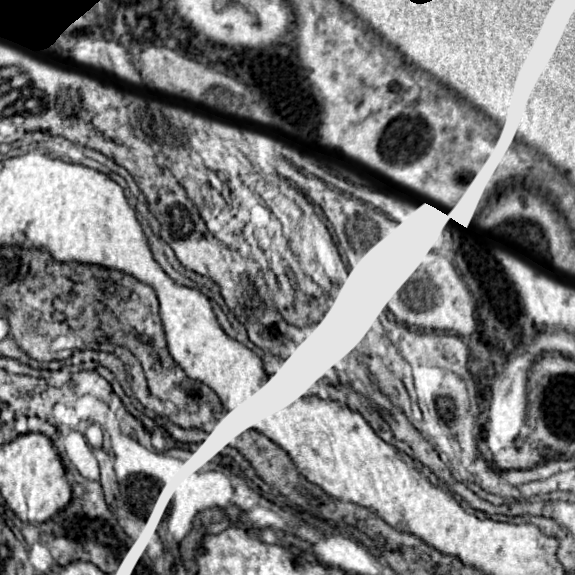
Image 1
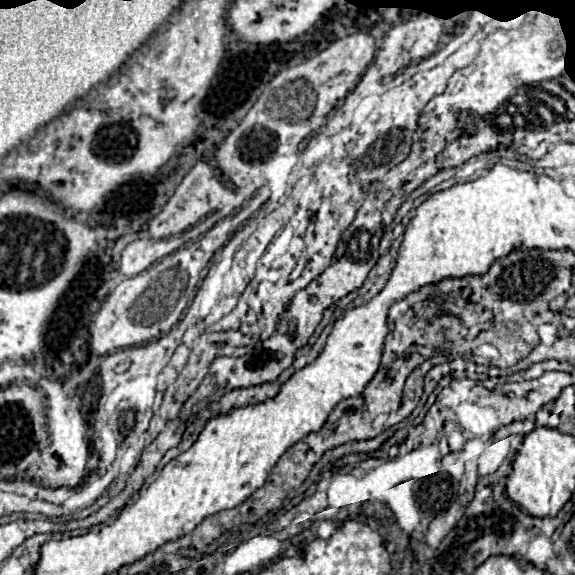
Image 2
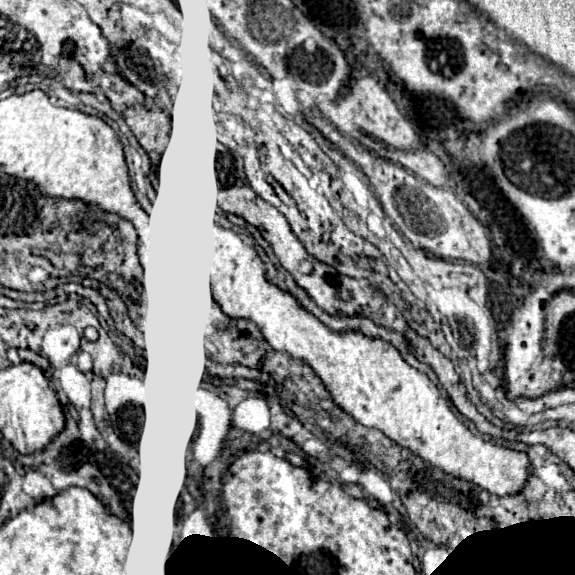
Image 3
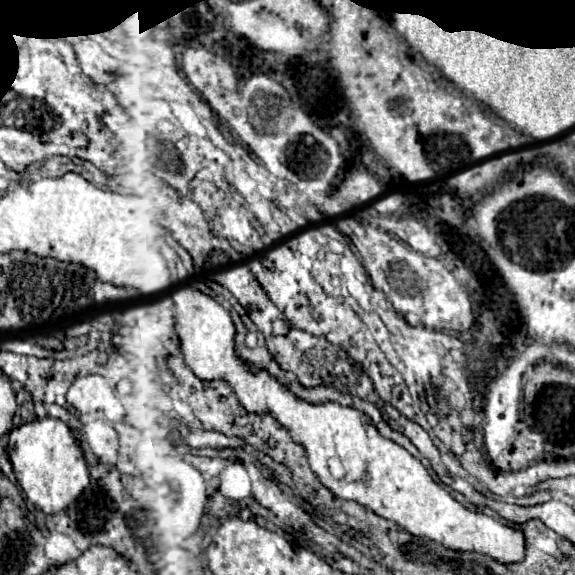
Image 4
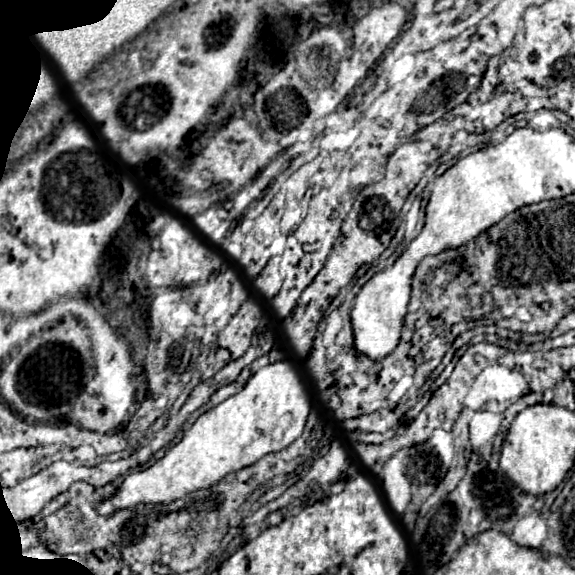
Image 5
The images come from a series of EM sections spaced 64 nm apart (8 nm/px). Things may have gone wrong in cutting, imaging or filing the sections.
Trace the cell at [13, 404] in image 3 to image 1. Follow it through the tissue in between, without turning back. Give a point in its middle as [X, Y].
[32, 482]

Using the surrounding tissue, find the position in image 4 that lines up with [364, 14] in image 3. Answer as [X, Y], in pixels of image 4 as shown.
[361, 107]

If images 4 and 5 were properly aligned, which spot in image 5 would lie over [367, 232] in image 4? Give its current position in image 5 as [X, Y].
[214, 212]

